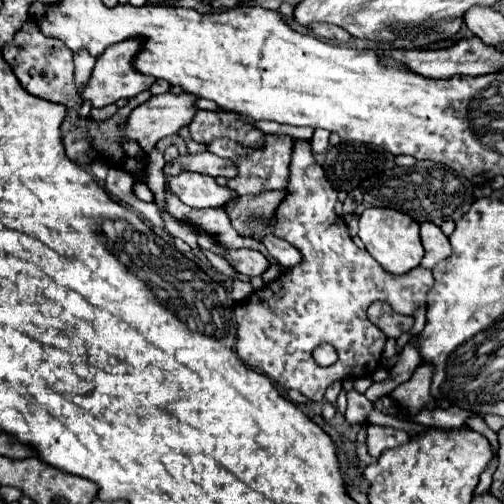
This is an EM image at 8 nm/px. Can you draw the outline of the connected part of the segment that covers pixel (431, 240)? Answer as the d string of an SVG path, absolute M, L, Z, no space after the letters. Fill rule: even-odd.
M429 222L421 224L421 240L425 248L425 256L421 260L423 268L433 268L435 264L439 264L451 254L451 244L447 236L435 224L429 224Z

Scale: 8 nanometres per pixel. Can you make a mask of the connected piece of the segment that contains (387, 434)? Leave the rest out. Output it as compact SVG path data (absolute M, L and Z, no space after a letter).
M367 424L367 450L373 458L379 458L379 454L383 450L401 446L407 440L409 440L409 434L403 432L403 430L393 430L393 428Z

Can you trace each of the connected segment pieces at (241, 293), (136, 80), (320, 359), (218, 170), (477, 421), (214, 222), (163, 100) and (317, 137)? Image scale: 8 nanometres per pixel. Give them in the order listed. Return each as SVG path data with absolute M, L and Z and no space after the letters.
M233 280L233 300L237 300L237 302L241 302L241 300L245 300L247 296L249 296L249 292L251 292L251 284L249 282L241 282L241 280Z
M125 40L125 42L119 42L119 44L105 48L105 52L101 56L97 56L97 62L95 62L95 68L91 72L89 82L81 88L81 98L89 100L95 108L103 108L107 104L121 100L121 98L133 98L135 94L147 90L155 82L153 76L141 76L139 72L135 72L131 68L131 60L137 54L139 46L141 44L137 40Z
M322 344L317 347L317 350L314 350L313 358L315 358L317 364L321 364L321 366L329 366L329 364L333 364L333 362L337 360L338 355L333 346L330 344Z
M211 152L205 154L189 154L189 156L179 156L173 162L165 164L165 172L203 172L209 176L225 176L225 178L235 178L237 176L237 166L229 158L219 158Z
M475 414L475 416L469 416L467 426L469 426L469 428L473 428L473 430L477 430L477 432L481 432L481 434L491 442L493 450L497 452L497 448L499 448L499 446L497 446L497 432L493 432L493 430L485 424L485 420L483 420L481 416L477 416L477 414Z
M167 192L165 198L167 198L169 212L177 220L199 228L199 232L211 234L219 244L223 244L227 248L250 248L257 250L263 252L267 256L267 260L271 260L271 264L277 264L277 260L273 260L267 254L267 250L261 246L261 241L255 238L245 238L245 236L241 238L241 234L237 234L231 228L227 214L217 214L217 210L213 210L213 208L189 208L177 196L173 196L171 192Z
M161 94L161 96L151 96L145 104L139 104L137 108L133 108L133 112L127 116L127 120L121 124L121 134L123 136L127 136L127 138L131 138L131 140L135 140L141 148L143 148L143 152L151 152L153 150L153 146L161 140L161 138L165 138L165 136L169 136L169 134L175 134L181 126L187 126L187 124L191 124L191 120L193 120L193 116L195 116L195 98L197 96L189 96L189 94L179 94L179 96L175 96L175 94Z
M321 128L315 130L315 134L311 138L311 150L313 150L313 154L323 154L327 148L329 148L329 132L325 132Z

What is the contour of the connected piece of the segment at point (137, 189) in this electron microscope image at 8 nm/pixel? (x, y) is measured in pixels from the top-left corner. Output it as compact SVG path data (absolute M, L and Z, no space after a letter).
M135 181L133 184L132 191L134 195L142 201L153 202L153 193L149 190L148 186L140 181Z

